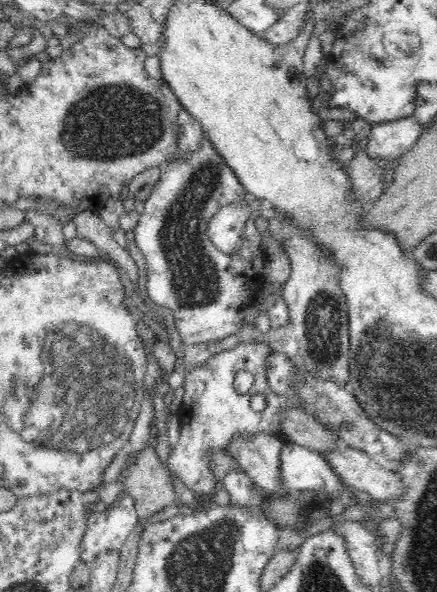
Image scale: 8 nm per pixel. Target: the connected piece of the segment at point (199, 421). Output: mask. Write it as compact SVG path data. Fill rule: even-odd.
M240 342L231 350L213 354L200 367L191 368L186 374L182 392L182 416L179 418L181 433L175 449L169 452L167 466L197 497L213 495L222 482L216 481L216 476L208 465L210 456L214 454L213 449L226 449L236 436L246 438L260 432L287 440L280 433L281 418L290 410L290 405L268 385L266 375L266 360L273 351L266 343ZM240 370L250 372L254 378L251 389L245 394L238 394L234 389L234 376ZM258 392L264 393L268 399L268 407L260 412L250 407L250 399Z

